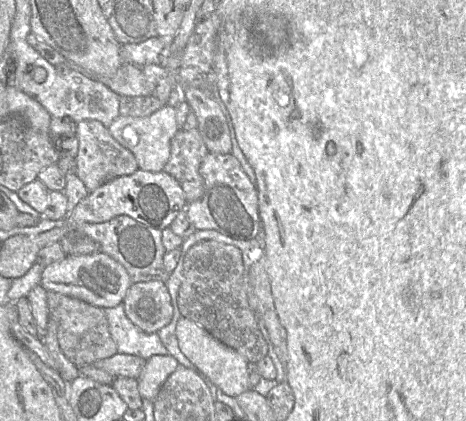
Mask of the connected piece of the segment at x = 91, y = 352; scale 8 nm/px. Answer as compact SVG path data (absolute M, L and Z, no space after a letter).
M47 291L49 317L57 325L57 339L62 352L77 367L109 358L118 352L109 332L103 308L55 291Z

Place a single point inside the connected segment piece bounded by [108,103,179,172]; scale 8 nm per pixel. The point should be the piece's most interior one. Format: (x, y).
(149, 138)

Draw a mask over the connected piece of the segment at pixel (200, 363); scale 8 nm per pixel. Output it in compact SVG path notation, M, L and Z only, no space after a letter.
M181 316L176 325L176 336L182 353L226 395L235 398L251 389L247 370L249 361L202 326Z

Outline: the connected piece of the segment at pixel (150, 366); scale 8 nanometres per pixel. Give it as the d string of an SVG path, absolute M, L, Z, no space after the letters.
M169 354L154 355L148 358L138 377L138 391L141 398L154 402L162 385L178 365L178 361Z

